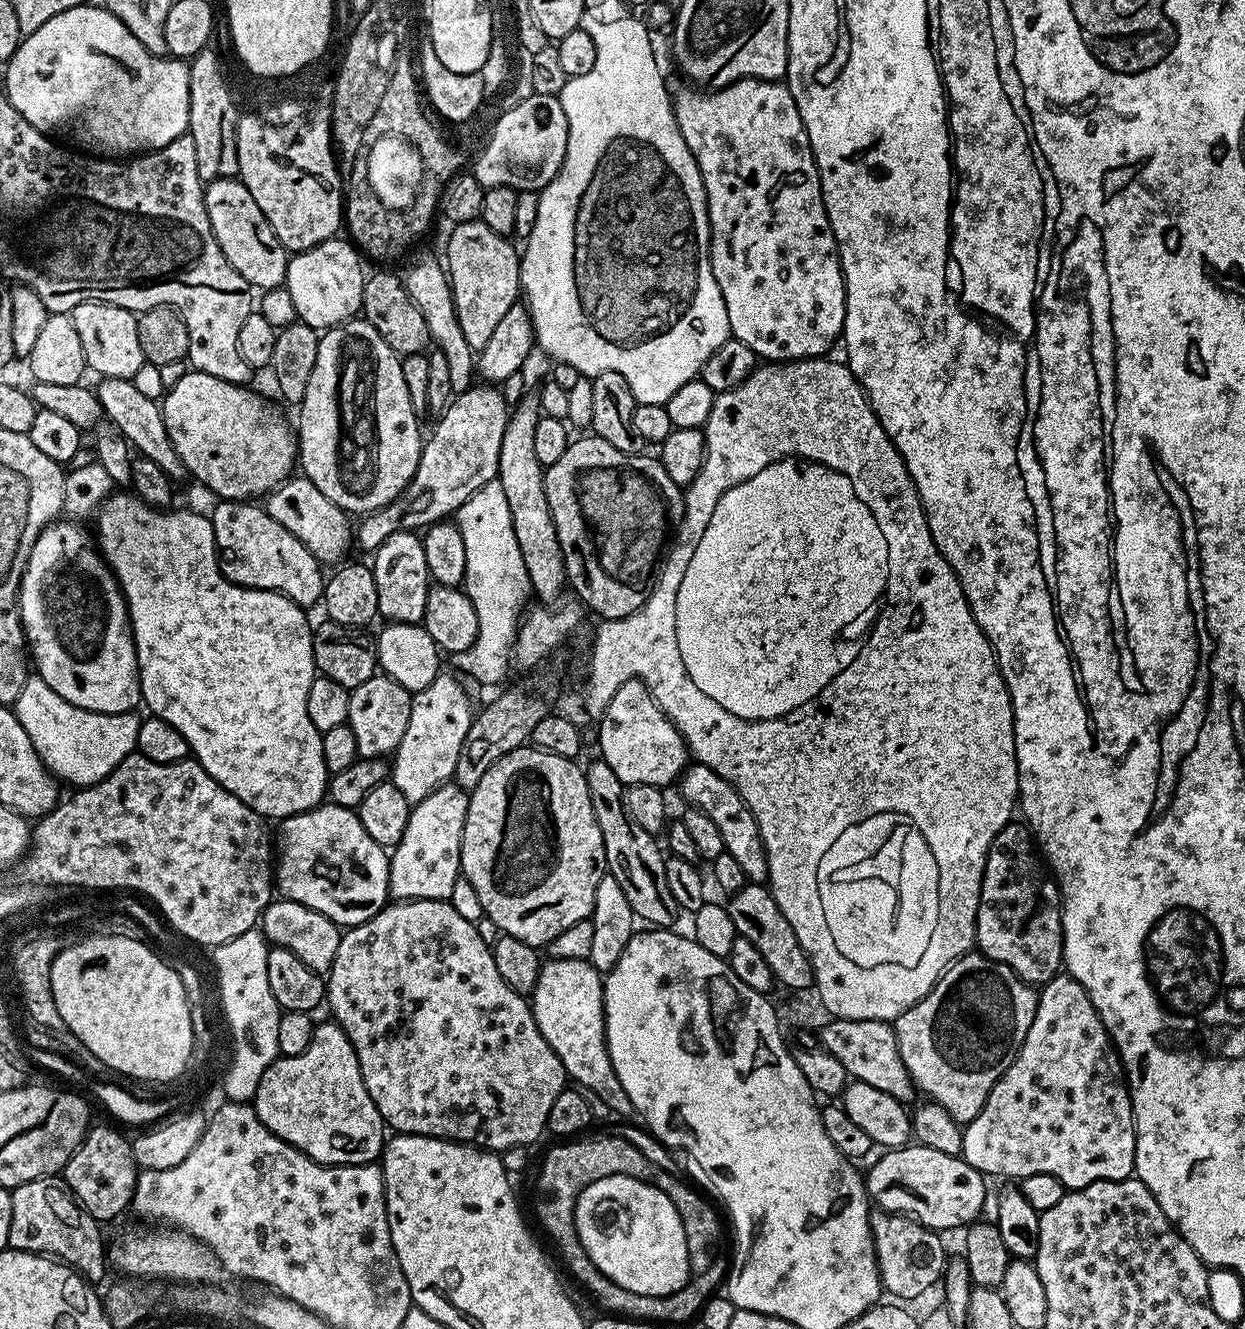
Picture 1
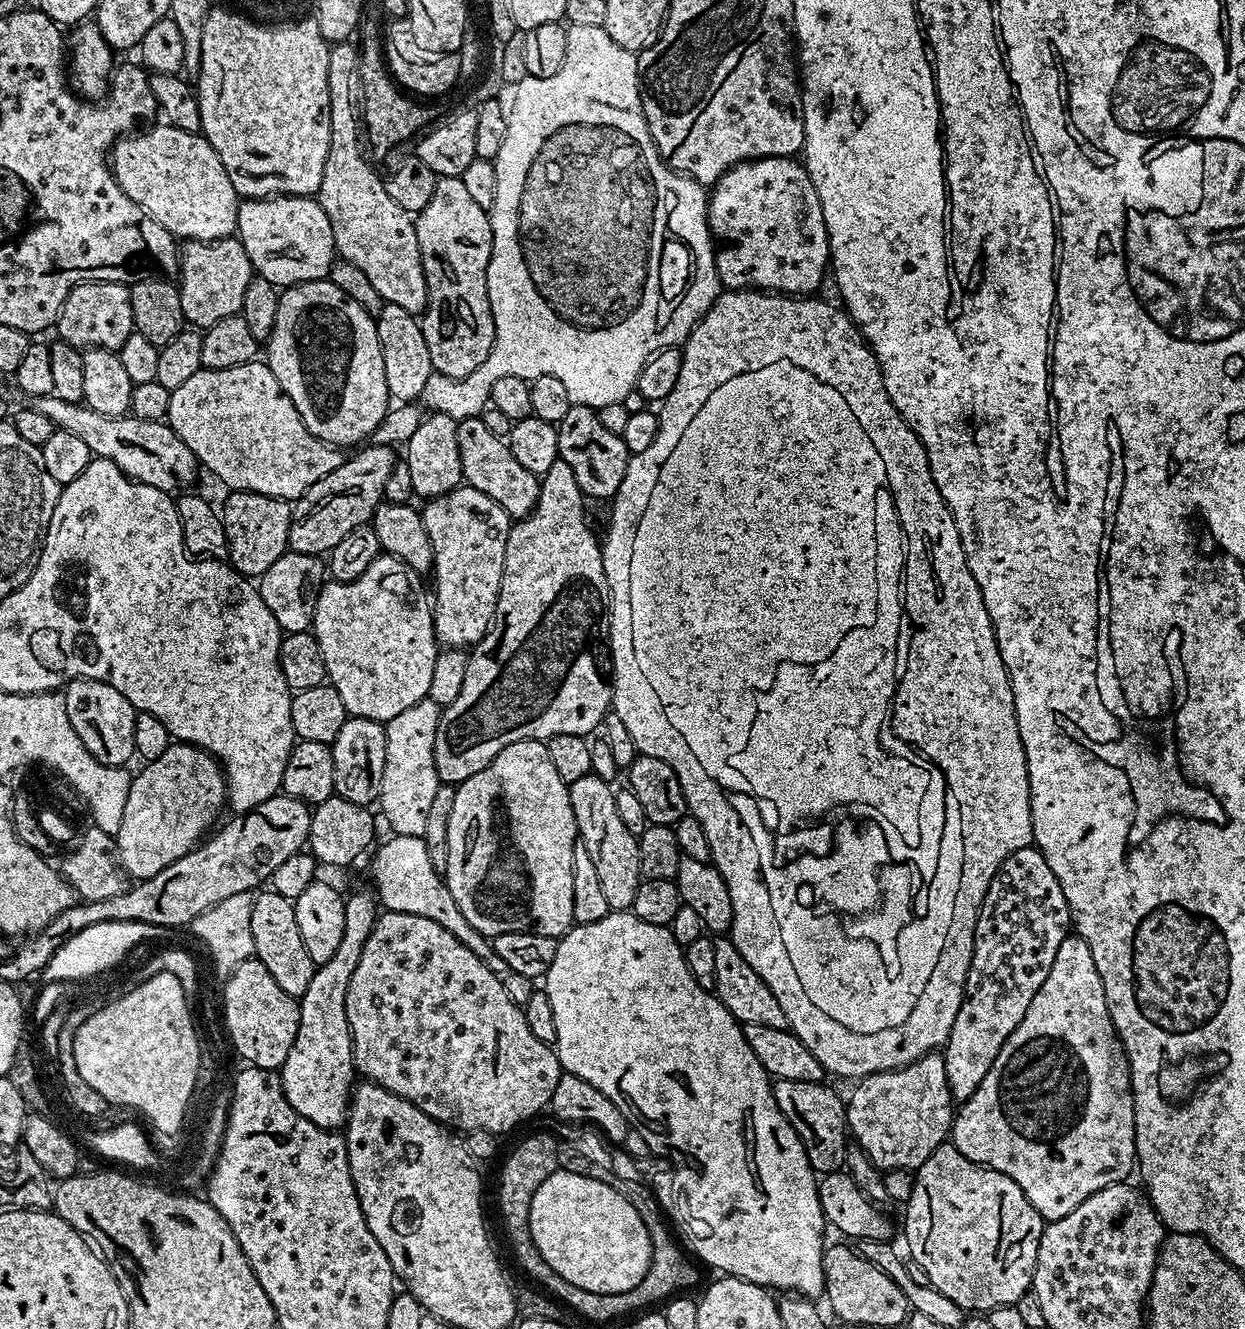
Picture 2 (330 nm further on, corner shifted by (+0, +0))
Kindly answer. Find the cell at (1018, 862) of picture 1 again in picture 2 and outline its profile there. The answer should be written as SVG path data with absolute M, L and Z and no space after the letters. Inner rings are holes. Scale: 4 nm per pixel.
M1029 846L1014 850L994 874L984 895L976 919L974 950L964 987L958 1018L942 1049L946 1066L946 1082L953 1101L969 1100L978 1090L986 1070L994 1066L998 1050L1014 1034L1018 1022L1026 1018L1026 1009L1034 1002L1034 994L1042 990L1058 946L1070 935L1070 913L1066 894L1054 878L1054 870L1046 866L1040 849Z

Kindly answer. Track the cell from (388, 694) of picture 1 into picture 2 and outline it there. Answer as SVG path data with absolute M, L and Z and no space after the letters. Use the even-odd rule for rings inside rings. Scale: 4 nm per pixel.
M353 716L338 730L338 738L330 746L334 758L335 795L346 798L346 802L372 806L380 799L383 770L386 767L387 734L385 725L378 720L367 720Z

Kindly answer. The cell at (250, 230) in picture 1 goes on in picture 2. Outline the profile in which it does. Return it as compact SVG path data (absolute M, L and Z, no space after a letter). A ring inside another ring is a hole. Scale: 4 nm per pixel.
M167 122L145 127L116 141L110 167L126 198L138 202L173 236L211 242L229 239L236 232L241 197L236 195L222 158L200 132L178 130Z

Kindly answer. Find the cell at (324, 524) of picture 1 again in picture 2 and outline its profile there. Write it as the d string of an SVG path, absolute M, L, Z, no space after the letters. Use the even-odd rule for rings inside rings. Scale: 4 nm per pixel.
M55 395L33 396L30 406L38 410L38 414L46 414L46 418L50 418L59 431L82 438L82 442L90 446L93 457L114 462L118 470L140 484L172 494L175 488L190 483L198 473L196 456L190 446L186 446L186 442L182 442L182 438L178 438L178 434L174 434L174 430L164 420L139 420L131 414L103 416L83 402L66 402Z

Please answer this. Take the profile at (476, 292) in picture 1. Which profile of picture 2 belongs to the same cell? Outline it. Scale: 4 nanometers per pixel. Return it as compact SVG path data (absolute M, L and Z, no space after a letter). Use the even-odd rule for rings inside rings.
M441 176L434 186L434 198L414 219L428 287L428 307L420 320L426 350L430 350L430 362L439 375L461 380L486 362L496 333L486 290L492 218L489 209L474 202L459 176Z

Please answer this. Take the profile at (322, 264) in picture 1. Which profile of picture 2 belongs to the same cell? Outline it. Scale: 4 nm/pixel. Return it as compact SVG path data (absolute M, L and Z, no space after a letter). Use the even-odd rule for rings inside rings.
M310 196L245 199L238 210L236 232L250 258L253 273L277 286L325 279L338 259L330 218L326 218L319 199Z

